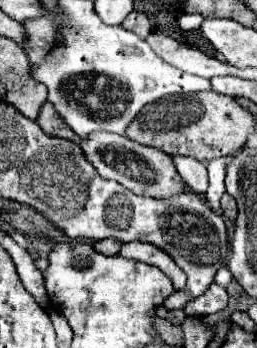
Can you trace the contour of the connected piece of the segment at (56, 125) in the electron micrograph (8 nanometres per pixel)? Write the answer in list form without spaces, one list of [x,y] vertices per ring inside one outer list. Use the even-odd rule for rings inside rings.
[[[44,104],[42,110],[40,110],[40,116],[38,116],[38,124],[42,126],[42,130],[46,134],[52,134],[52,136],[60,136],[60,138],[66,138],[66,140],[72,140],[76,144],[82,142],[80,136],[76,136],[76,132],[72,132],[72,128],[68,128],[68,124],[64,124],[64,120],[60,120],[60,116],[56,116],[56,110],[52,108],[52,104]]]

